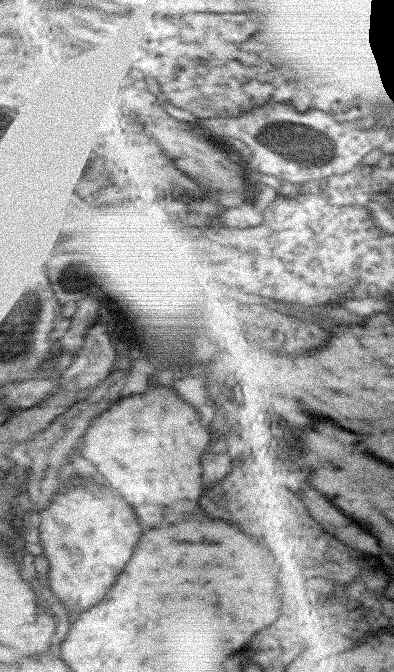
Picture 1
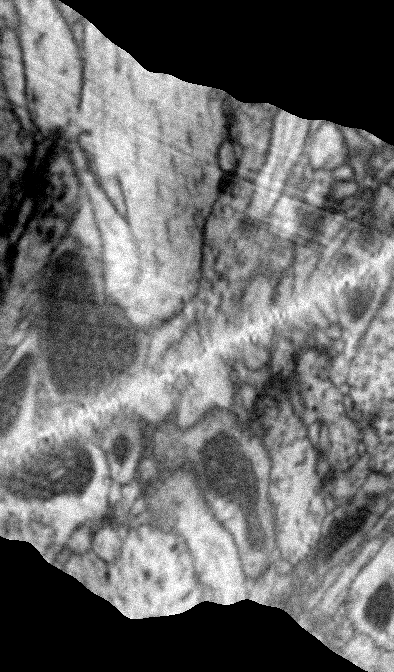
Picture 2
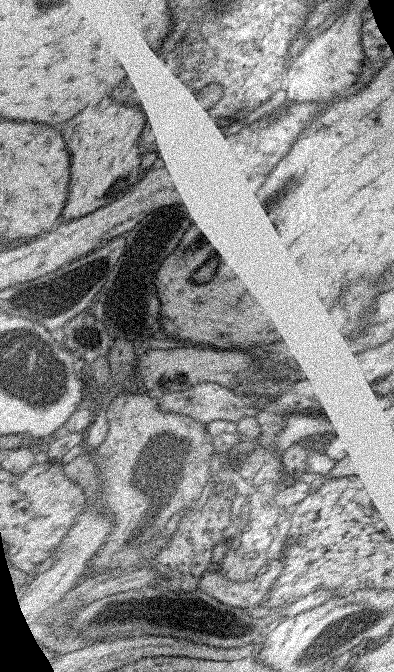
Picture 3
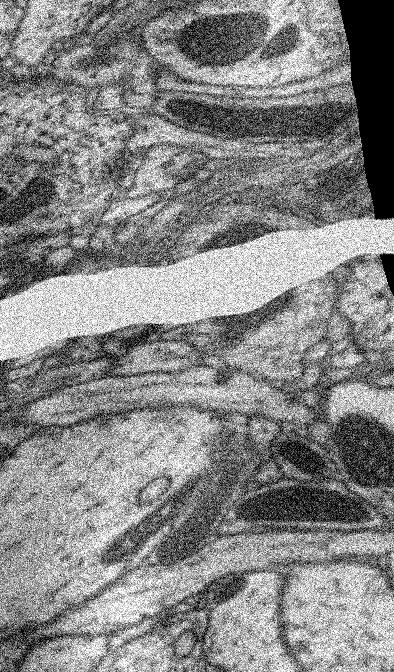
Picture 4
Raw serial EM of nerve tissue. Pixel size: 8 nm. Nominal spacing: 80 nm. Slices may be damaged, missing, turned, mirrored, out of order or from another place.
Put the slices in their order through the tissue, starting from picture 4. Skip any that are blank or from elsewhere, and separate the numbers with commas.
4, 3, 2, 1

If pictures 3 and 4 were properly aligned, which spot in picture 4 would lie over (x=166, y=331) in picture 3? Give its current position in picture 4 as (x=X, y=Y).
(x=203, y=428)

